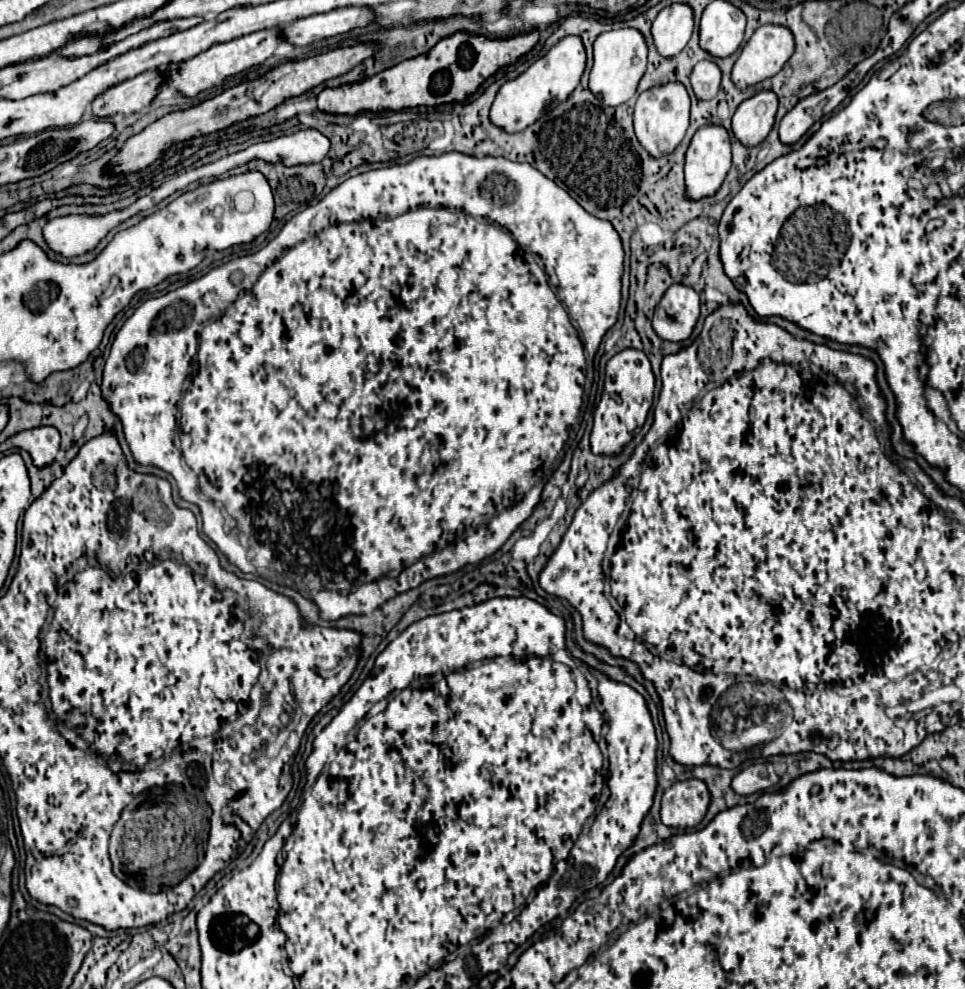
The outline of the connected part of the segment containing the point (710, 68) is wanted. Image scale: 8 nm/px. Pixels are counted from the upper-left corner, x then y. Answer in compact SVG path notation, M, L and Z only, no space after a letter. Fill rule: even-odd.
M700 61L692 69L692 73L690 73L690 83L692 83L694 95L700 101L716 97L716 93L720 89L720 71L718 71L716 63L712 63L712 61Z

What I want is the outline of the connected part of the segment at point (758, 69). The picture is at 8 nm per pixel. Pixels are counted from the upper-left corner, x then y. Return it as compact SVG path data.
M762 25L744 45L738 61L732 67L730 79L738 89L756 85L764 79L774 77L792 53L794 37L790 35L790 29Z

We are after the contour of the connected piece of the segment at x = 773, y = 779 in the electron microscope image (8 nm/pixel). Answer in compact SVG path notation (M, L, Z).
M756 763L746 767L732 779L732 789L738 795L752 795L774 787L778 781L780 781L780 775L774 771L772 763Z

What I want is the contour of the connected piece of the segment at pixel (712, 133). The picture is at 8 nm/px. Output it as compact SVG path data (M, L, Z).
M708 125L696 131L696 135L692 137L692 143L686 151L686 165L684 165L684 173L686 173L686 199L690 201L700 201L704 197L712 197L720 185L724 183L724 177L730 171L730 139L724 127L716 127L716 125Z

